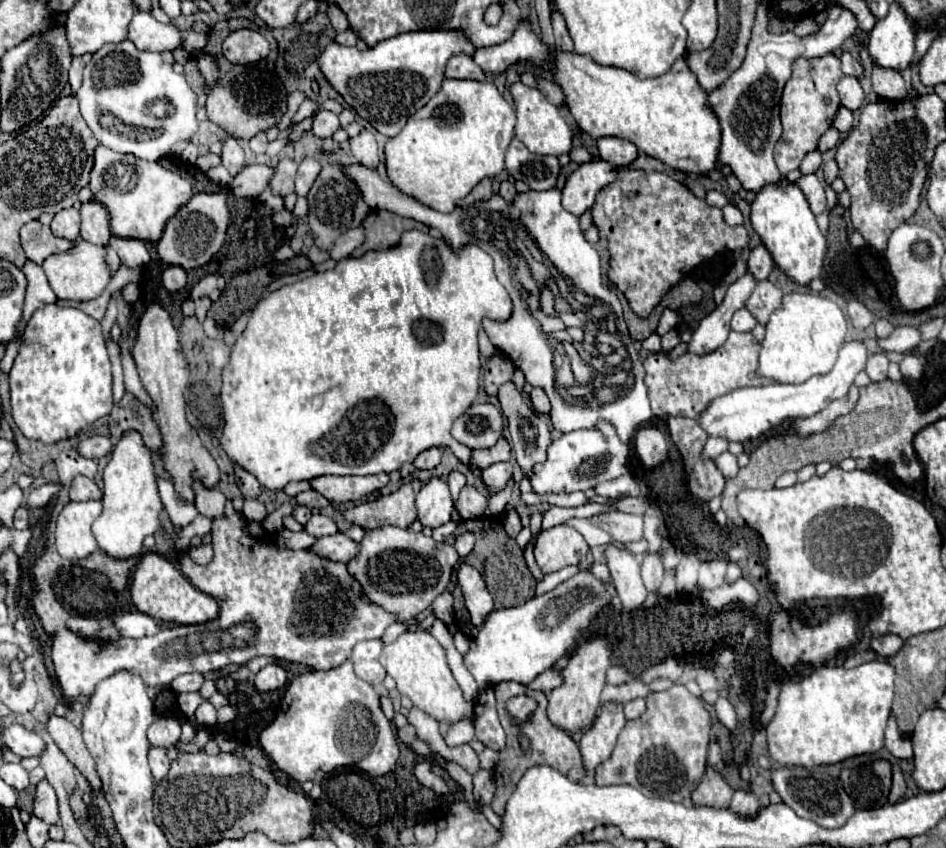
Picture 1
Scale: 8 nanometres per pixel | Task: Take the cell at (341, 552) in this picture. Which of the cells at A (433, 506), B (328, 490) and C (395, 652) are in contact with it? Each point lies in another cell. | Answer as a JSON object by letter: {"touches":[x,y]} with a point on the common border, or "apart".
{"A":"apart","B":"apart","C":"apart"}

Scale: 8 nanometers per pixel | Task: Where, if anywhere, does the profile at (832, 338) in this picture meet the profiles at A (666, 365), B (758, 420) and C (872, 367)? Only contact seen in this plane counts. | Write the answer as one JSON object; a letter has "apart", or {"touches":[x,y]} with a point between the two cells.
{"A":{"touches":[756,367]},"B":{"touches":[810,377]},"C":"apart"}

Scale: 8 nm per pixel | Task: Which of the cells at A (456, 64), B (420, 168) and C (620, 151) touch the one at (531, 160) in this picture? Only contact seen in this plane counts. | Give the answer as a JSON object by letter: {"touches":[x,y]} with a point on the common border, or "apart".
{"A":"apart","B":{"touches":[505,153]},"C":"apart"}

